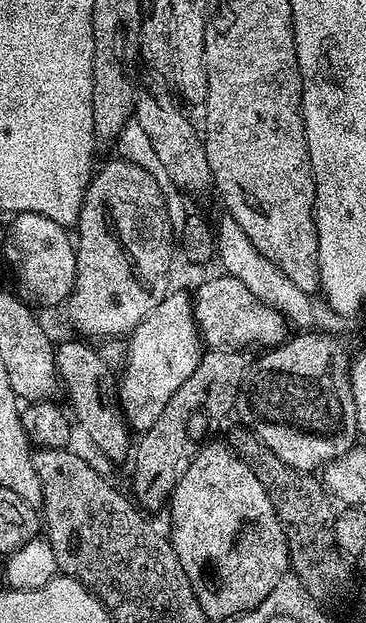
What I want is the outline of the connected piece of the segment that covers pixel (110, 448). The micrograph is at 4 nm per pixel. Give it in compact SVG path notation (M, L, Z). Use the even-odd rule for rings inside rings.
M66 341L55 348L59 380L72 401L72 415L85 435L112 461L120 461L129 456L132 445L131 430L121 417L117 403L116 375L102 362L95 346L89 342Z

